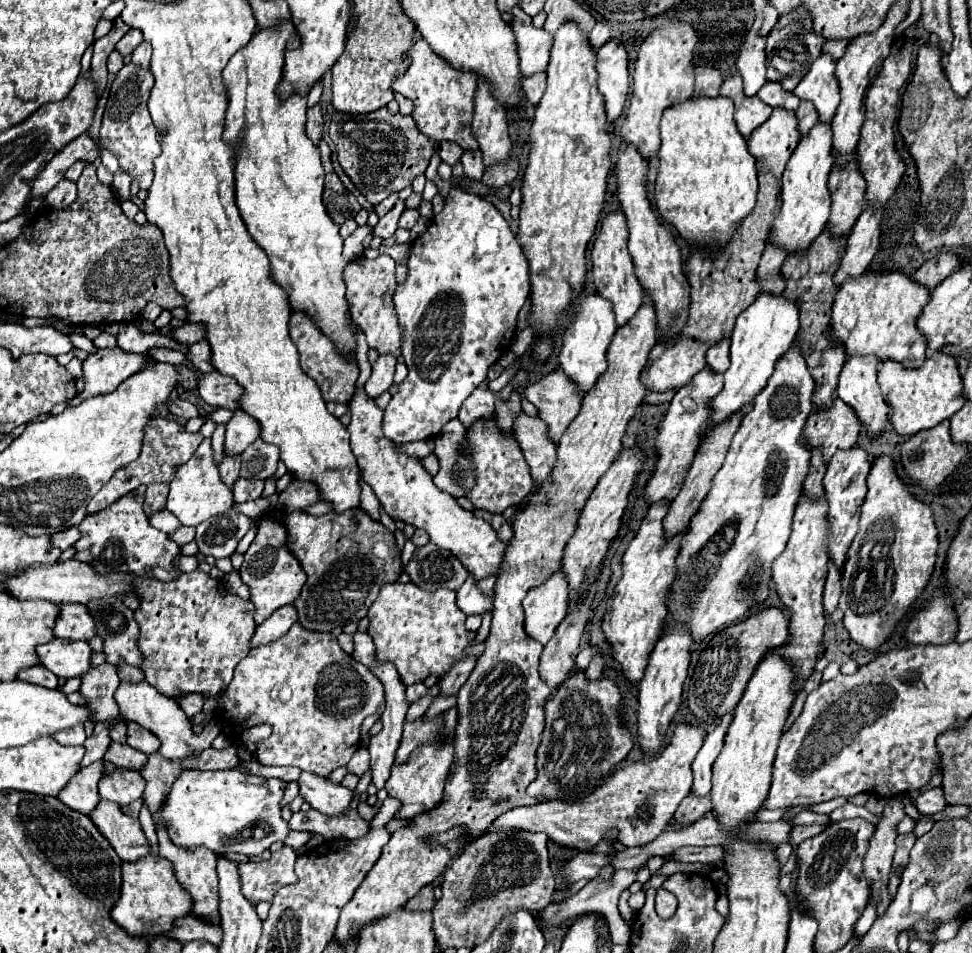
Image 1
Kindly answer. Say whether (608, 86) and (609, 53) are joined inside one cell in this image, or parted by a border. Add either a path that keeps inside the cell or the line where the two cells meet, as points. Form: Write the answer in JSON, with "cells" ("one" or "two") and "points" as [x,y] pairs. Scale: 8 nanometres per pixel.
{"cells":"one","points":[[611,62]]}

